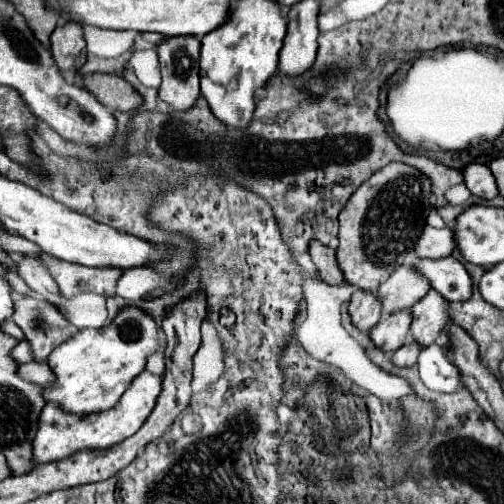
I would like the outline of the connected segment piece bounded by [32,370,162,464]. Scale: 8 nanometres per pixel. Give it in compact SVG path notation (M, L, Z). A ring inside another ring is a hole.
M144 370L128 386L128 390L122 394L120 402L106 412L98 412L94 416L66 416L66 412L58 412L52 404L46 404L38 418L38 432L32 442L34 462L36 464L58 462L58 460L74 456L80 450L102 450L102 448L110 448L110 446L122 442L126 436L132 436L150 416L150 412L156 404L156 398L160 394L160 388L162 388L160 378L150 374L148 370Z

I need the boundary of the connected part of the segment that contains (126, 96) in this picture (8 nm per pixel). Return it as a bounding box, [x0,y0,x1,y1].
[86,74,140,112]

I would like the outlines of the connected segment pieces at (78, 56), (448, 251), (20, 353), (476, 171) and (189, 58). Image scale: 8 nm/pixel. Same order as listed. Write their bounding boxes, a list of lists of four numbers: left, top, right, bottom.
[[50,22,86,72],[414,226,456,258],[12,340,34,364],[464,164,498,200],[156,36,200,110]]

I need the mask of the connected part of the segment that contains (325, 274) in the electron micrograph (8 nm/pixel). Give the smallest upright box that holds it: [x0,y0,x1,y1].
[310,240,344,284]

